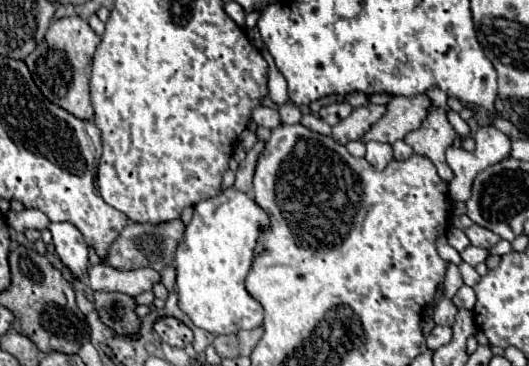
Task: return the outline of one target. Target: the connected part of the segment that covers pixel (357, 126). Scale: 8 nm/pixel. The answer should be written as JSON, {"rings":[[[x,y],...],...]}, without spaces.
{"rings":[[[373,103],[361,105],[353,109],[353,113],[345,121],[339,121],[333,127],[333,137],[343,145],[347,141],[361,139],[369,131],[369,127],[383,115],[385,115],[385,105],[373,105]]]}

